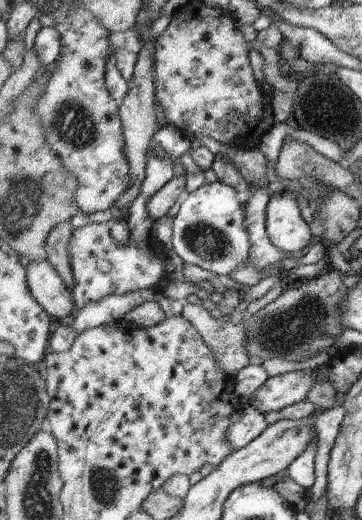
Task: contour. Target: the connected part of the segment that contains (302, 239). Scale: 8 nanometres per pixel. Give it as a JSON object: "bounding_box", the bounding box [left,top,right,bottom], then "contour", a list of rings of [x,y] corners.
{"bounding_box":[266,190,311,255],"contour":[[[287,190],[272,191],[266,230],[278,249],[293,255],[305,252],[311,245],[311,228],[302,218],[294,194]]]}

